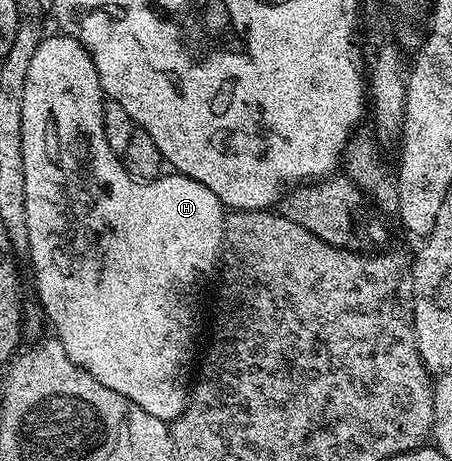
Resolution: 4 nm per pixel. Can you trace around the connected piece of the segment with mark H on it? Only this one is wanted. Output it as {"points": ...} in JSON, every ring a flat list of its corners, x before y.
{"points":[[72,35,60,37,45,36,44,41,34,51,30,68,26,70,26,91,22,91,22,167,26,167,26,227,28,228,27,256,32,256,32,269,36,272,36,293,38,304,44,311,51,332,66,347,66,355,78,367,82,367,102,387,126,395,130,403,138,403,142,411,150,411,165,423,171,423,182,415,188,406,190,377,188,368,192,365,192,352,196,349,196,296,200,293,199,281,208,272,217,268,224,248,224,218,226,207,210,191,202,187,193,177,185,177,175,171,155,177,152,181,137,181,124,170,123,160,110,151,104,130,104,88,100,86,94,59,86,51,81,41]]}

